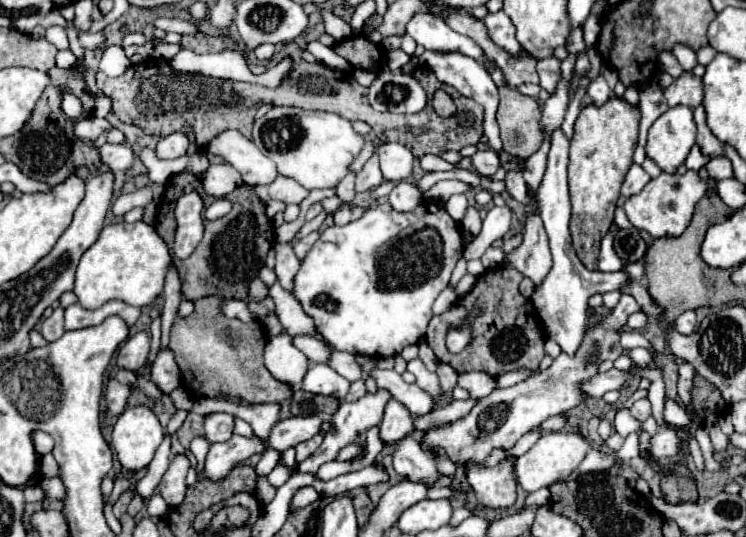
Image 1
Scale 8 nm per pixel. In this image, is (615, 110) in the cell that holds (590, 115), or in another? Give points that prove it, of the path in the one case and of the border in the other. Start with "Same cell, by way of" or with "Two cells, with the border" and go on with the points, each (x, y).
Same cell, by way of (591, 116)

